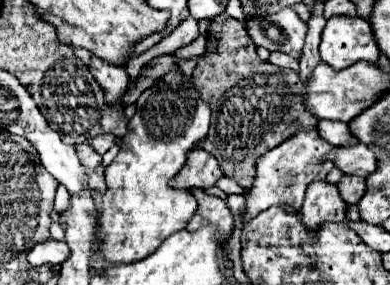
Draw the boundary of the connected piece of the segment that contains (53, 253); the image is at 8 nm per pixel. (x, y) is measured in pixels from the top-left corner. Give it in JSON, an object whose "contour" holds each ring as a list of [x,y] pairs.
{"contour":[[[44,240],[38,246],[34,246],[28,252],[28,262],[32,266],[42,266],[42,264],[62,264],[68,254],[68,246],[64,242],[56,240]]]}

